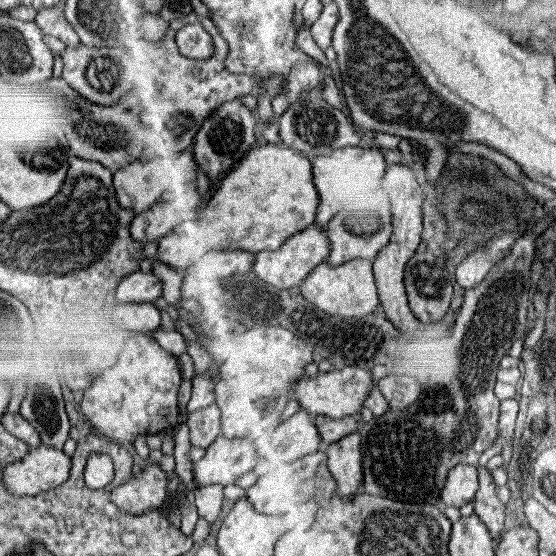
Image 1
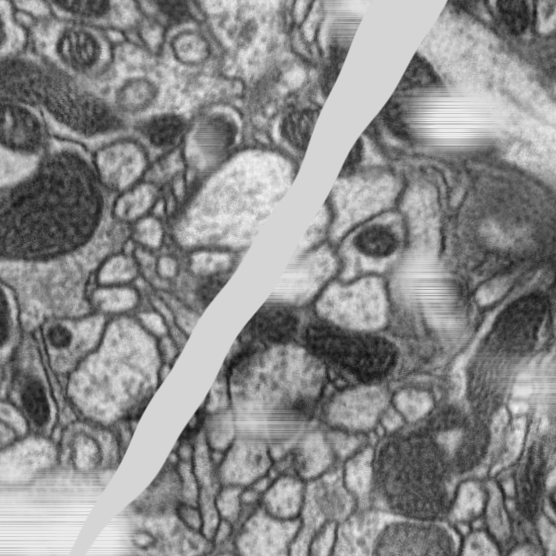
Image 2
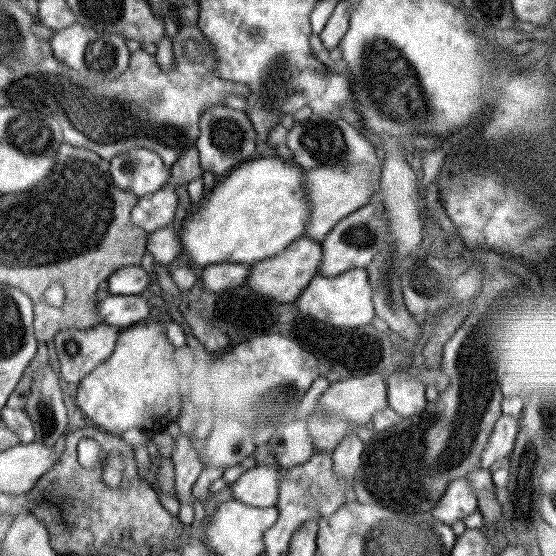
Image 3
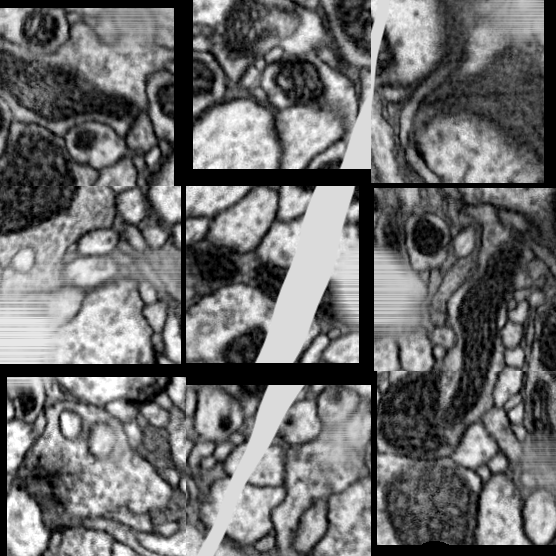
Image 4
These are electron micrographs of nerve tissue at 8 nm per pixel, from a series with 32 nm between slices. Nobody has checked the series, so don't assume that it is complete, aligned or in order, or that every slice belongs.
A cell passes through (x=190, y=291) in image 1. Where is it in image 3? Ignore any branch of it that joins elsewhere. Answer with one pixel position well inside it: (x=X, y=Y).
(x=185, y=280)

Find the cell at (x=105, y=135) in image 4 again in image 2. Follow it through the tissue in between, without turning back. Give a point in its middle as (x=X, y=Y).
(x=121, y=167)

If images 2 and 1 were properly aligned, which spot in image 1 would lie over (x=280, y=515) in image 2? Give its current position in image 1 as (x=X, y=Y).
(x=264, y=512)

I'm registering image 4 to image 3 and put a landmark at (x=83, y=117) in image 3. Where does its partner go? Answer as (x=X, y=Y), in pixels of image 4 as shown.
(x=29, y=93)

